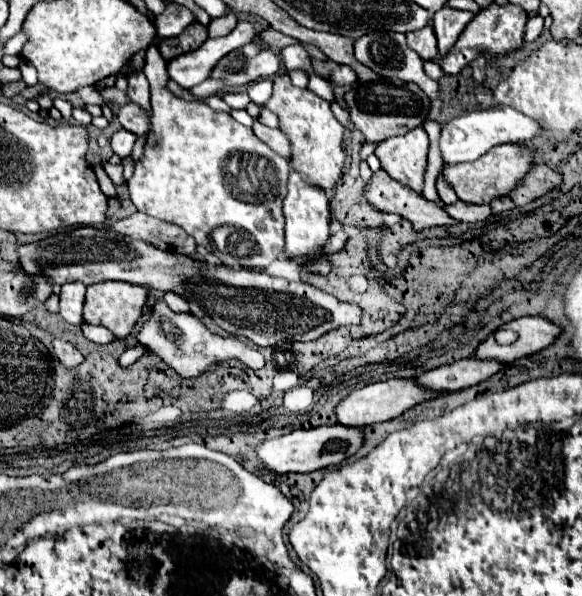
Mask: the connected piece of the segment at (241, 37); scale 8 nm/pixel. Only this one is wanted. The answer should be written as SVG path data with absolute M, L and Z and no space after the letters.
M239 22L231 34L227 34L223 38L207 40L201 48L173 58L167 68L169 78L189 90L189 88L201 84L227 52L237 50L243 44L249 44L251 40L255 40L255 36L257 36L257 32L253 30L251 22Z

